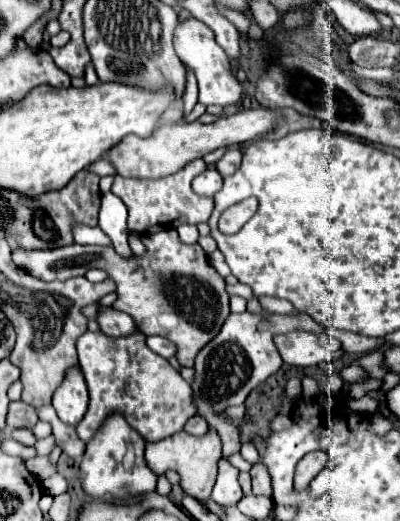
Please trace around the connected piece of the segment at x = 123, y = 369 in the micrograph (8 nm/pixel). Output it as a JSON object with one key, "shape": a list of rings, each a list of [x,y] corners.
{"shape":[[[86,331],[84,337],[78,337],[76,341],[78,349],[78,361],[80,369],[84,373],[88,391],[90,391],[90,403],[86,417],[76,425],[76,433],[82,441],[90,441],[96,429],[102,425],[102,421],[114,413],[120,411],[126,421],[146,439],[146,441],[160,441],[164,437],[170,437],[178,431],[182,431],[184,423],[194,417],[194,393],[190,389],[190,383],[182,379],[182,375],[168,363],[168,359],[156,355],[148,345],[146,345],[146,335],[144,333],[132,333],[130,337],[106,337],[102,331]]]}

